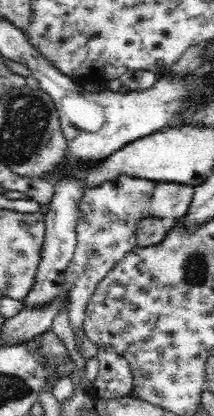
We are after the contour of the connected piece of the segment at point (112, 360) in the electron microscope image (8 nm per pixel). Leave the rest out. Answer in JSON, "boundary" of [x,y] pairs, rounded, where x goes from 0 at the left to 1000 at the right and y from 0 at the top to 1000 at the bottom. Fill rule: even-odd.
{"boundary":[[[519,829],[458,834],[463,892],[430,933],[467,957],[570,959],[617,947],[621,901],[598,865],[551,853]]]}

